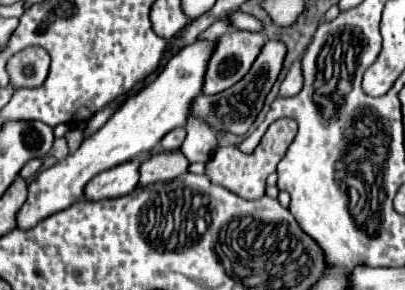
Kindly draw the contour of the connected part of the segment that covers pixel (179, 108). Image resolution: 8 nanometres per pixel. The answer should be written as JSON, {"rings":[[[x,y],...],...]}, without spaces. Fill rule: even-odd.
{"rings":[[[196,40],[194,44],[182,48],[168,60],[164,72],[154,82],[150,82],[136,96],[128,98],[94,136],[82,142],[82,146],[74,154],[40,172],[30,182],[28,200],[18,212],[18,228],[32,228],[50,214],[72,206],[82,198],[84,186],[90,178],[94,178],[102,170],[110,170],[122,162],[136,158],[136,154],[156,148],[166,132],[184,126],[192,112],[192,100],[202,94],[204,72],[208,68],[208,60],[212,58],[214,46],[214,40]]]}

